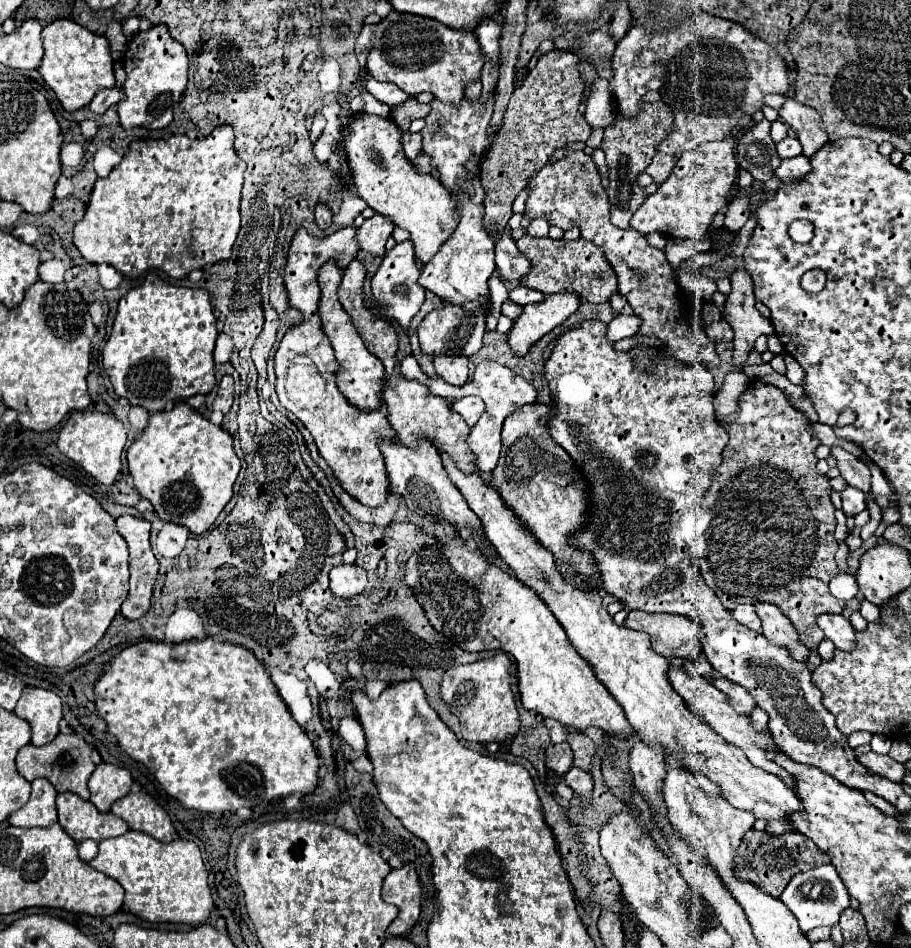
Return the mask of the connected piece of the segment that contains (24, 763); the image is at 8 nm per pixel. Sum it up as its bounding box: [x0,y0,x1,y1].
[17,732,95,800]

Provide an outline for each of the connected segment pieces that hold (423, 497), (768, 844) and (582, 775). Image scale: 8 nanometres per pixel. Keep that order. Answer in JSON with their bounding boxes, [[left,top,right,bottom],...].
[[377,438,483,534],[737,830,829,898],[565,768,593,798]]

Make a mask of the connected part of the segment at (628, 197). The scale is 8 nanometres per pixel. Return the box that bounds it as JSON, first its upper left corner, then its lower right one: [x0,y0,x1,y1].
[601,102,673,228]

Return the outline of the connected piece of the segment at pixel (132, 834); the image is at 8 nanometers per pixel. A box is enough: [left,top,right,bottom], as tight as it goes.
[89,830,213,924]

